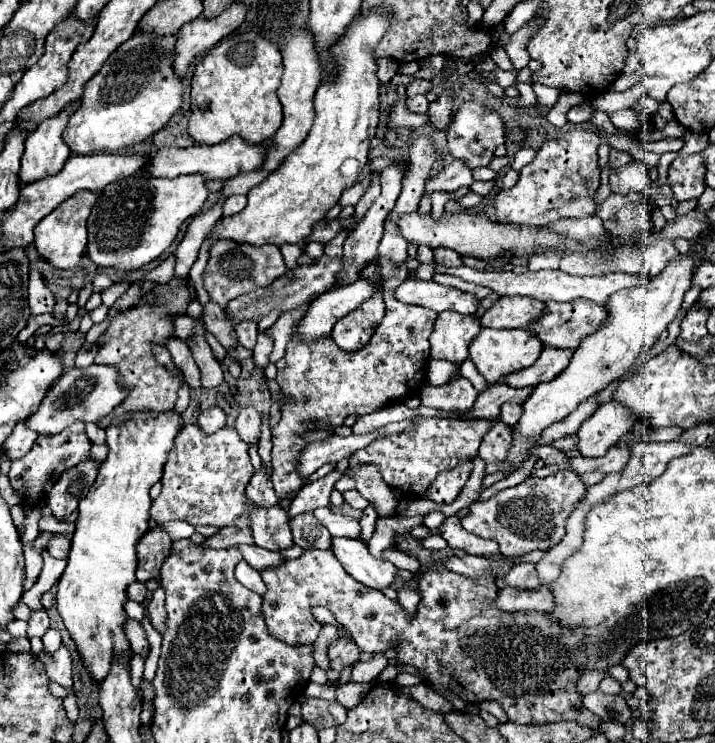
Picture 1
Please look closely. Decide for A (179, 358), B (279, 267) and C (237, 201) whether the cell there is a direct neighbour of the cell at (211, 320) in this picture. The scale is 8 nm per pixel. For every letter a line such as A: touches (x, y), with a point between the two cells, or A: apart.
A: apart
B: touches (217, 303)
C: apart

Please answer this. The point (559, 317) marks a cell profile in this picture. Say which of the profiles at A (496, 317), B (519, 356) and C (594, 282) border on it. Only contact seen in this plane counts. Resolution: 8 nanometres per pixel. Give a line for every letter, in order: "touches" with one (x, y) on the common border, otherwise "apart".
A: touches (539, 316)
B: touches (536, 335)
C: touches (576, 299)

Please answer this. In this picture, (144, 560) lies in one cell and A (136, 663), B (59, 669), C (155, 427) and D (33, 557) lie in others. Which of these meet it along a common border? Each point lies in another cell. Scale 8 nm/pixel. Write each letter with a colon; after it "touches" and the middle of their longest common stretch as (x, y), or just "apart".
A: apart
B: apart
C: touches (137, 554)
D: apart

